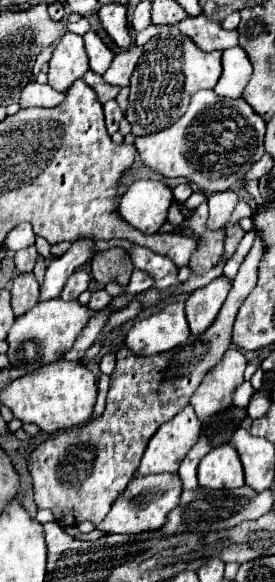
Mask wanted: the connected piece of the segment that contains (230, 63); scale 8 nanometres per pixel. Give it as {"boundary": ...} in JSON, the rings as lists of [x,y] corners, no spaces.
{"boundary":[[[241,47],[223,51],[223,75],[215,85],[215,93],[229,99],[239,99],[251,79],[253,67]]]}

